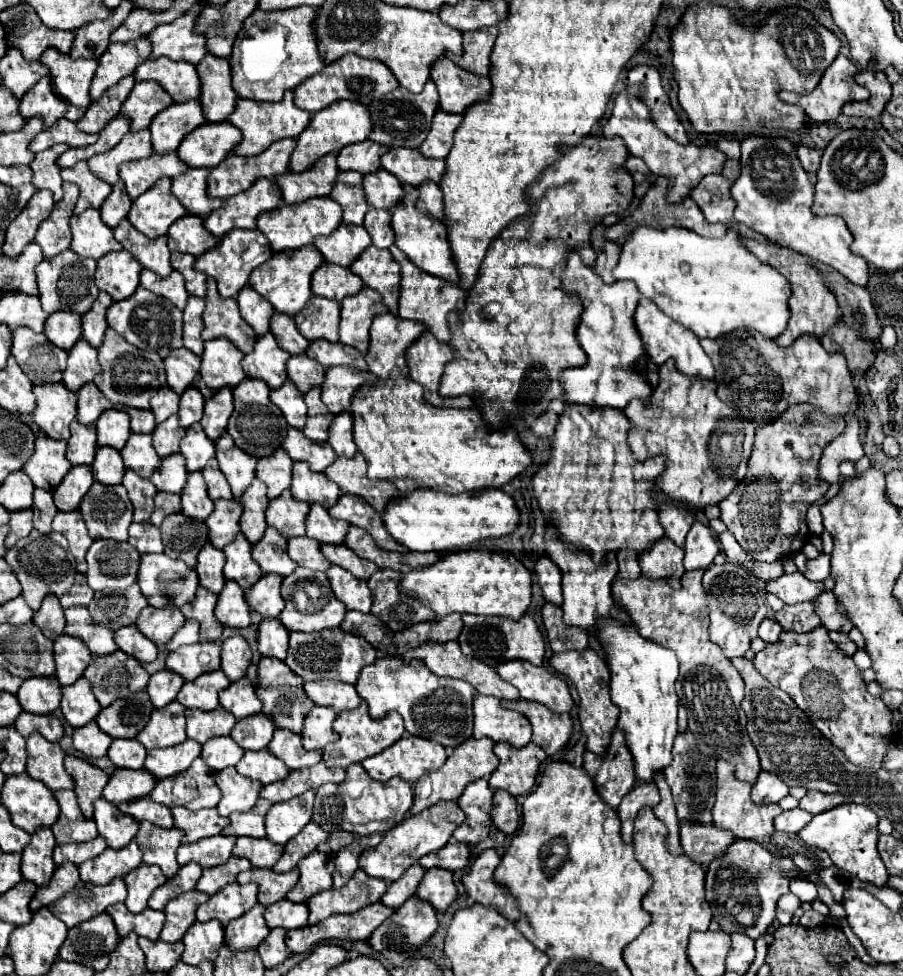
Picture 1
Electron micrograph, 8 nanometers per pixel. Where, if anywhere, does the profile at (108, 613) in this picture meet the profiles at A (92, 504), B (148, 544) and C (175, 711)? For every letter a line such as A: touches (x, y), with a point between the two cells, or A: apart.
A: apart
B: apart
C: apart

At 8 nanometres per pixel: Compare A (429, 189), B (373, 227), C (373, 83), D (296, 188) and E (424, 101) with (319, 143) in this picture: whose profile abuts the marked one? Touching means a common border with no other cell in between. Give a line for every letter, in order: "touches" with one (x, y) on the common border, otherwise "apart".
A: apart
B: apart
C: touches (337, 101)
D: touches (314, 164)
E: touches (371, 120)

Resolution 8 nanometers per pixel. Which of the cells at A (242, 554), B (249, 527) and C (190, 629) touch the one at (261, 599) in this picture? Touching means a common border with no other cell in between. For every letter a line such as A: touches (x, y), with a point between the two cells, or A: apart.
A: touches (258, 580)
B: apart
C: apart

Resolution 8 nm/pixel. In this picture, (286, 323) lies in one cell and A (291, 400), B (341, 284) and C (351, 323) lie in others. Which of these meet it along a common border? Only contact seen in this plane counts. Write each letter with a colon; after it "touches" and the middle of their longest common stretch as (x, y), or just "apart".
A: apart
B: apart
C: apart

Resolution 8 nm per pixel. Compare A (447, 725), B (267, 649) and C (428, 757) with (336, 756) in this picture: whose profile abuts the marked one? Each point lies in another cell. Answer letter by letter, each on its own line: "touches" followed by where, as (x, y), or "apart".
A: touches (385, 715)
B: apart
C: touches (383, 749)

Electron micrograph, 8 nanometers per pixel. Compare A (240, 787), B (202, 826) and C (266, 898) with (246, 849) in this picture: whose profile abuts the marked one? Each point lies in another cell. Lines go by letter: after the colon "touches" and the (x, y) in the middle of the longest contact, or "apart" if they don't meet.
A: apart
B: apart
C: touches (261, 868)

